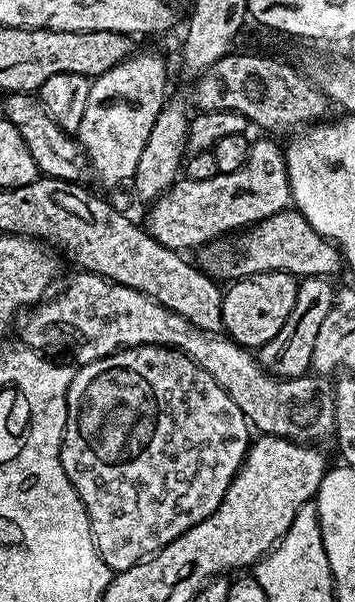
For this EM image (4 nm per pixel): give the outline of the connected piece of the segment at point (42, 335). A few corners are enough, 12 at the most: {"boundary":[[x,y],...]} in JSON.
{"boundary":[[98,274],[28,315],[30,351],[86,366],[170,346],[254,431],[334,437],[334,383],[276,378],[252,349]]}

